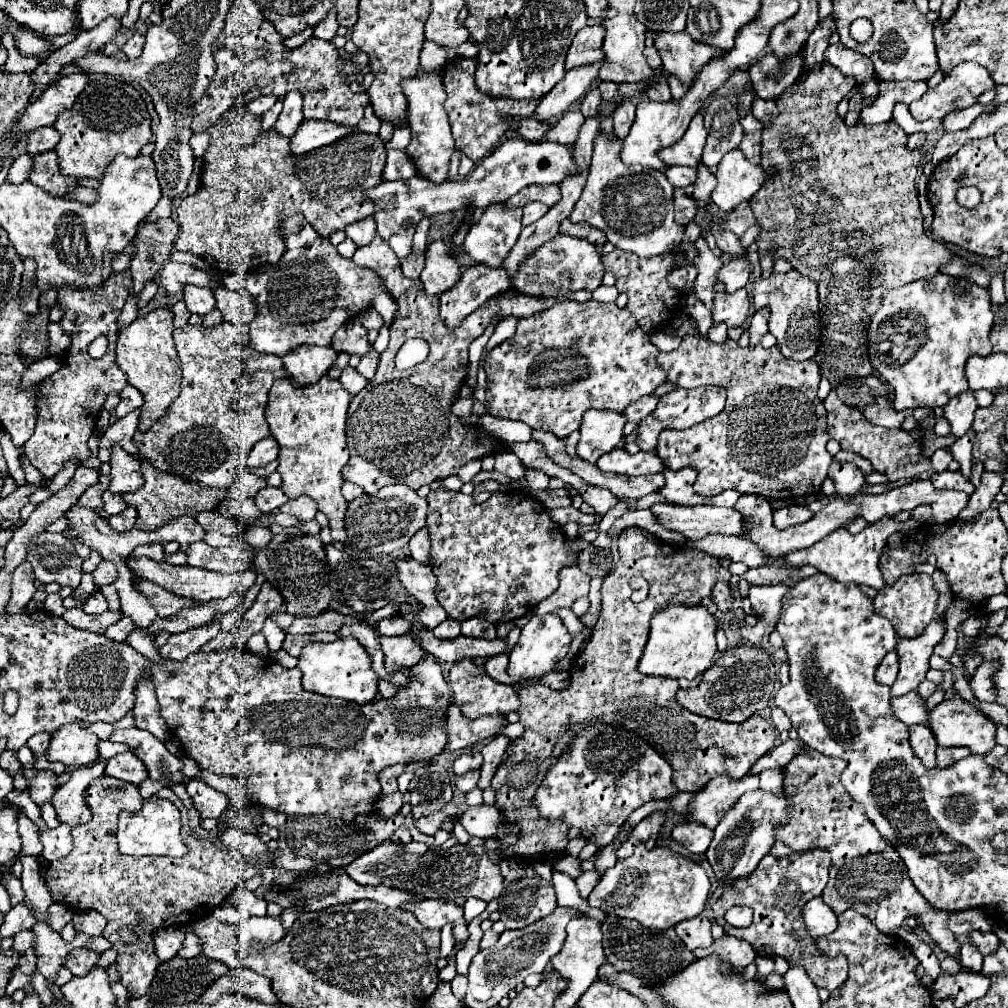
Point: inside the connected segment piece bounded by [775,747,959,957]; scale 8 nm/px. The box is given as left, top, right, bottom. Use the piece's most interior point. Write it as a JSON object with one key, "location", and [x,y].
{"location":[867,875]}

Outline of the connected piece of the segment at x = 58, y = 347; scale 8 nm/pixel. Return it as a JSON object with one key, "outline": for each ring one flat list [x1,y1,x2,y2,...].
{"outline":[[50,323,48,325,49,335,49,356,57,356,60,352,65,351,69,346,69,337,65,335,63,328,57,323]]}

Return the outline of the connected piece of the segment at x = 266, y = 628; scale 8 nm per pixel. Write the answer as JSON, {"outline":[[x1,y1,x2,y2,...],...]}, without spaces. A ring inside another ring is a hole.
{"outline":[[271,617,265,619,265,625,263,625,263,631,261,631,261,633,265,635,267,645,269,645,271,651,279,651,279,649,281,649,281,643,283,643,283,639,285,639,285,633,277,627,277,623,275,623]]}

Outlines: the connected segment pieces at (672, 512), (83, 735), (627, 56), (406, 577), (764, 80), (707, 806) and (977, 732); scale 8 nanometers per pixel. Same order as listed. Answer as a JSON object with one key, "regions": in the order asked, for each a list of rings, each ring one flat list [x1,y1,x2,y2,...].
{"regions":[[[655,503,649,507,655,521,665,529,681,533,685,539,697,541,709,533,739,535,743,531,743,517,735,509,727,507,683,507,669,503]],[[77,723,63,725,53,733,49,761,61,761,69,769,85,767,99,757,97,743,99,739,91,731,81,729]],[[619,13,611,19,603,21,605,27,605,41,603,41,603,65,597,73,597,79,601,81,641,81,645,77,653,77,653,69,649,69,649,65,645,65,643,59,643,49,645,49,645,25,641,25,635,15,629,13]],[[411,557,397,561,397,575,403,583,403,587,409,591,409,595,413,595,423,607,437,607,437,595,435,595,435,587,437,587,437,579,433,575,433,571,429,569,429,565,421,565,417,561,413,561]],[[765,53,759,61,749,67,751,83,755,93,761,99,777,99,801,71,801,55,793,55,791,59,779,61,773,53]],[[717,775,705,785,705,789,695,795,687,819,715,829,725,813,741,799,741,795,755,789,759,789,757,775,745,775,741,779,733,779,731,775]],[[951,697,943,703,939,703,931,715,929,715,929,729,933,731,937,743,941,747,967,747,971,753,985,755,989,753,997,741,995,741,995,723,989,721,985,715,981,715,975,707,965,703,961,697]]]}

